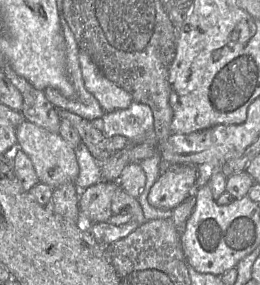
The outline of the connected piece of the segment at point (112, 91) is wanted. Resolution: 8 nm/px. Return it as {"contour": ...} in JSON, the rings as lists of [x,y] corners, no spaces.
{"contour":[[[80,49],[78,60],[86,90],[97,99],[105,113],[129,107],[133,102],[131,95],[106,78],[85,51]]]}

